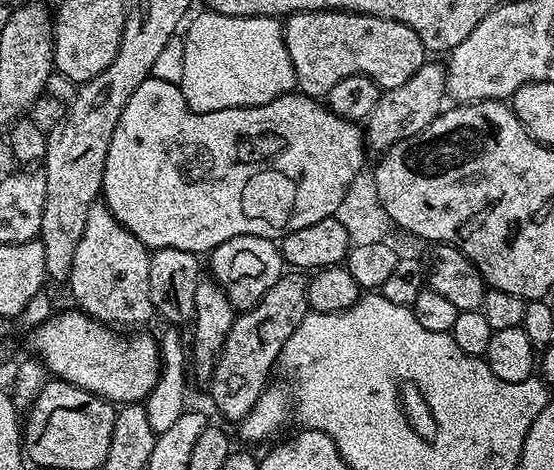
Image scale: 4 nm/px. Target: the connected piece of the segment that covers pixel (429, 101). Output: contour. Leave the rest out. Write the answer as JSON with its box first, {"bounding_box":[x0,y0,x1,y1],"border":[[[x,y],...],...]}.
{"bounding_box":[364,60,448,150],"border":[[[427,60],[426,64],[420,67],[420,71],[416,71],[416,75],[412,75],[412,79],[408,79],[408,83],[400,83],[400,87],[392,87],[382,92],[380,103],[376,103],[376,107],[372,107],[369,117],[364,122],[364,140],[371,150],[391,149],[396,143],[424,131],[424,127],[428,127],[428,123],[432,123],[432,119],[436,119],[442,112],[448,101],[446,71],[441,64],[437,65],[434,61],[437,60]]]}

